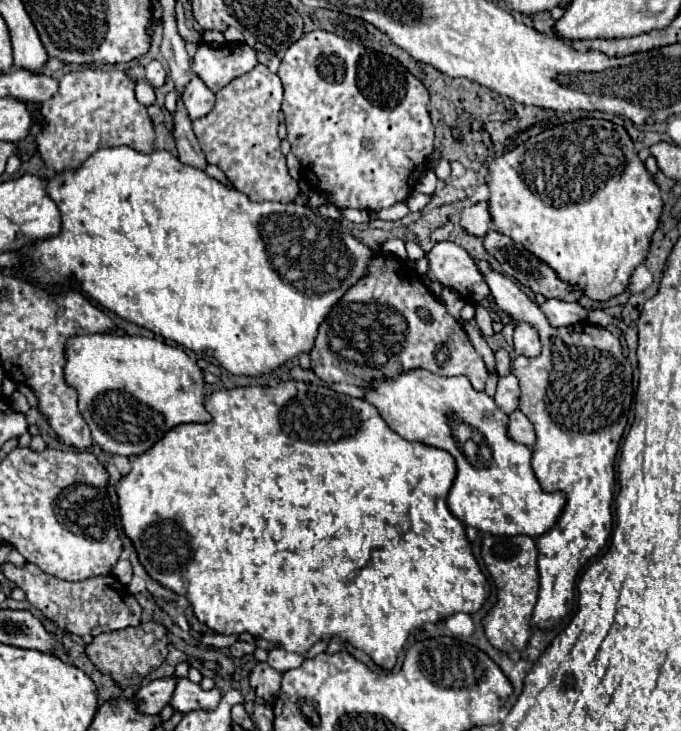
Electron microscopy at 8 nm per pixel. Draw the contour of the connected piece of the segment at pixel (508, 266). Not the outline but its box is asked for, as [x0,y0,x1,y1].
[484,229,584,301]

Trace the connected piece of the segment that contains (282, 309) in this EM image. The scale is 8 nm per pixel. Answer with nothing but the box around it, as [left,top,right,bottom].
[16,147,374,377]

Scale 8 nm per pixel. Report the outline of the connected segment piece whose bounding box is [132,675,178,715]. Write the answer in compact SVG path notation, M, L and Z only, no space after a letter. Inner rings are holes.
M174 675L172 677L154 679L148 685L140 687L132 697L136 697L136 699L142 701L142 711L144 713L156 715L156 713L160 713L170 703L170 697L174 693L176 683L178 683L178 679Z

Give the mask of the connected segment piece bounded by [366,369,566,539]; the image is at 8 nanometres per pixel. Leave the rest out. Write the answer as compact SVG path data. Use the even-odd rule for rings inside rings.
M414 369L398 379L372 381L366 401L378 407L400 437L454 455L458 475L448 495L448 507L464 525L492 535L528 535L534 539L556 525L566 495L562 491L546 493L540 487L530 465L530 447L508 437L508 415L484 391L472 389L466 377L440 377L426 369ZM464 445L478 445L478 453L468 457Z

